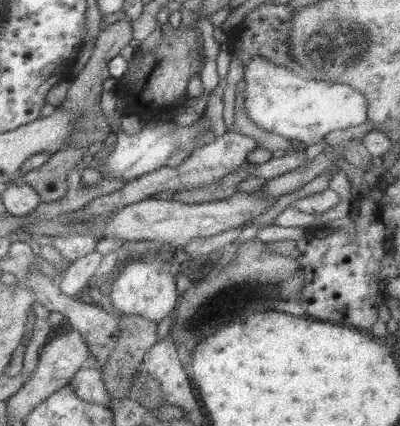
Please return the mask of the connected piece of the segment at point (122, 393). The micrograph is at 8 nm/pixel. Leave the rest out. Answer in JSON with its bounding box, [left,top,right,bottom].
[98,316,156,400]

